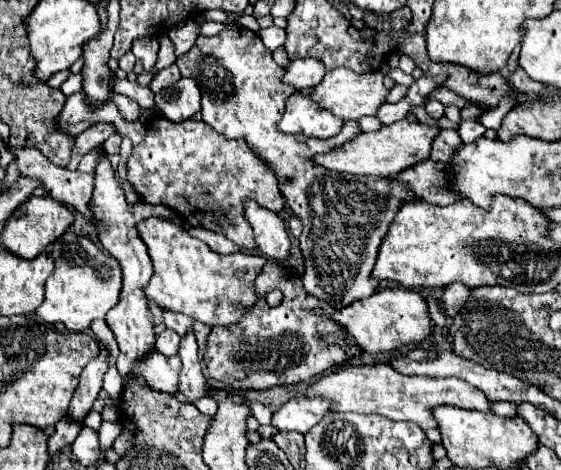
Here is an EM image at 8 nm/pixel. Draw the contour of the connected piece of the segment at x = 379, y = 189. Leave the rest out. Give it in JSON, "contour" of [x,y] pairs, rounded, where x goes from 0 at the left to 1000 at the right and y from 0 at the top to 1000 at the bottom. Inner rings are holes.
{"contour":[[[435,57],[399,62],[381,79],[357,74],[346,100],[314,126],[314,138],[324,164],[339,164],[360,185],[360,257],[406,296],[435,291],[456,334],[488,360],[499,411],[542,474],[535,500],[535,530],[545,551],[542,615],[585,640],[595,657],[663,628],[674,598],[660,594],[660,577],[681,504],[713,432],[738,428],[738,415],[706,385],[595,368],[556,347],[563,326],[581,326],[635,291],[642,283],[635,257],[617,257],[610,279],[581,300],[496,279],[492,257],[503,249],[506,219],[524,189],[499,172],[506,147],[488,134],[485,109],[453,66]]]}

